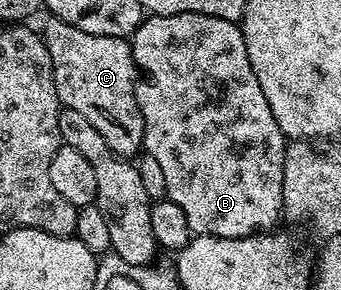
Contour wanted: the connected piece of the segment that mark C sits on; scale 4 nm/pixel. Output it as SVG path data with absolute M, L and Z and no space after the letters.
M49 16L47 20L42 36L46 51L50 51L54 87L61 106L80 112L101 133L102 139L106 139L118 157L135 158L144 147L144 124L142 111L138 111L138 70L132 58L131 44L122 37L78 31L78 27L70 27L70 23L57 17Z

